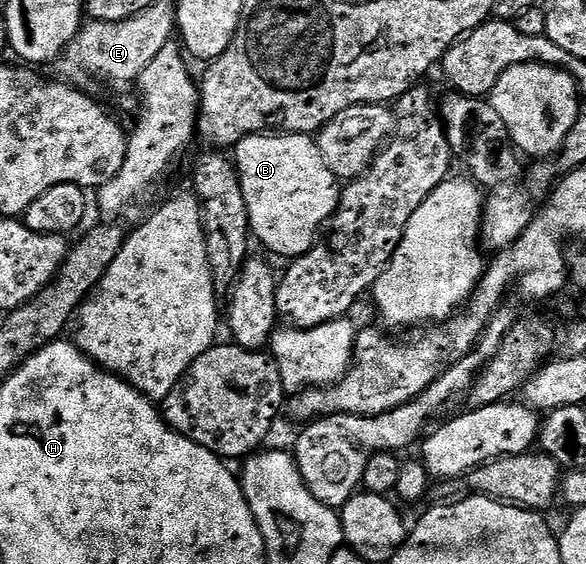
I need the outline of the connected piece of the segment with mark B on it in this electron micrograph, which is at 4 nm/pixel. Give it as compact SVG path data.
M267 132L255 133L239 141L234 146L234 164L240 175L240 186L246 199L253 238L257 242L261 241L270 252L288 257L287 259L295 259L311 251L322 230L331 222L340 205L342 185L334 171L326 167L326 159L322 159L319 144L309 134L281 132L276 135L280 137L268 136Z

